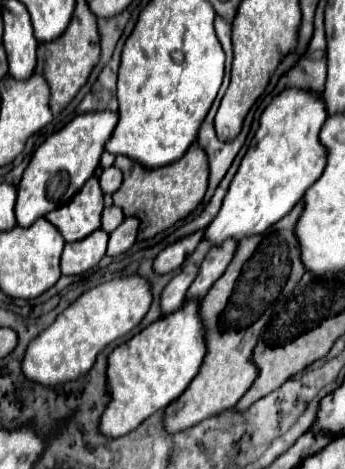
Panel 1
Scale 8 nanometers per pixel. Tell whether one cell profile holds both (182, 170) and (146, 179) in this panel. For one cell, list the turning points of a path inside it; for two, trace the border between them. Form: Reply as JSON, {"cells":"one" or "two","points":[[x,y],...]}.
{"cells":"one","points":[[164,172]]}

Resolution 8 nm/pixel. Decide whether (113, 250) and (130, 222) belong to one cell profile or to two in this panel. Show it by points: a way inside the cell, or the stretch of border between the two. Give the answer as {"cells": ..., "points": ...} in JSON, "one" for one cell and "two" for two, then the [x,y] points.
{"cells":"one","points":[[118,235]]}

